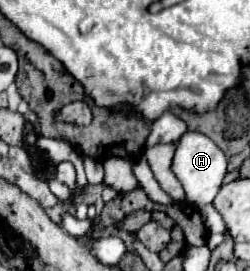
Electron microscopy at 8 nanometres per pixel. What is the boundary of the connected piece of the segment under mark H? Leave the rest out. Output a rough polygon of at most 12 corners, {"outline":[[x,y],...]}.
{"outline":[[189,131],[173,171],[187,205],[213,203],[227,157],[209,137]]}

